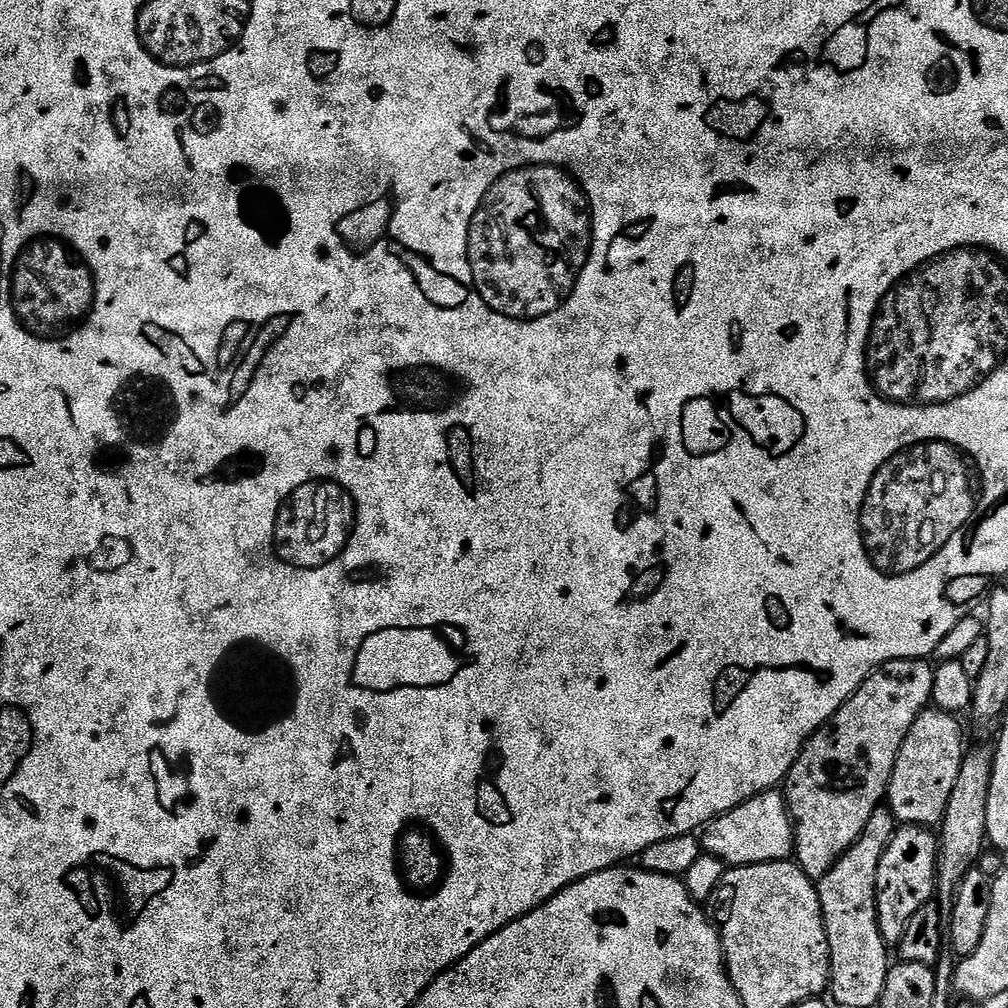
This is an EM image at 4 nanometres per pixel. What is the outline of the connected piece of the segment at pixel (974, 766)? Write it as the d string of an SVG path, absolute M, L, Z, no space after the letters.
M991 747L965 751L962 770L958 770L958 782L954 782L954 794L946 806L946 814L938 828L938 855L936 857L936 886L940 911L952 911L952 902L962 878L979 865L986 852L988 831L986 830L986 806L992 781L994 752Z

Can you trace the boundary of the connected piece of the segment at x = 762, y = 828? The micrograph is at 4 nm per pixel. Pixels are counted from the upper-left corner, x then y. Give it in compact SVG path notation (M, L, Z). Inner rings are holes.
M780 790L763 792L734 806L734 810L722 814L702 832L703 851L709 856L718 857L725 866L734 868L787 860L793 855L795 847L792 815L788 813L788 801Z

